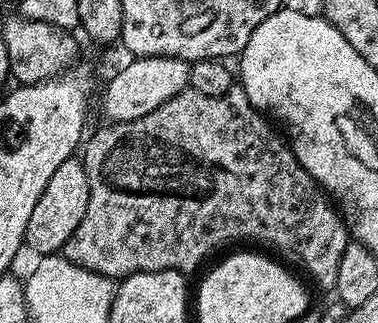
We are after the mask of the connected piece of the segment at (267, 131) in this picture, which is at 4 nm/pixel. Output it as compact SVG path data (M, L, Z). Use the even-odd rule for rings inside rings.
M185 88L178 96L166 100L162 108L154 108L154 112L138 120L104 124L101 130L96 130L93 134L91 131L82 146L82 161L90 184L90 200L86 204L86 216L82 216L82 224L74 228L74 236L70 236L70 240L64 246L63 257L90 272L98 272L113 280L123 280L130 274L142 272L196 270L200 266L200 261L215 246L224 246L227 242L238 241L239 238L253 238L254 241L265 242L268 246L280 246L281 252L289 254L322 289L328 292L335 291L338 263L342 261L342 252L346 252L350 241L348 228L344 225L344 219L340 217L339 209L330 201L329 195L320 189L320 185L310 176L310 172L306 172L306 168L298 164L291 145L281 137L278 130L276 135L275 129L277 130L277 127L261 111L252 107L244 90L233 88L226 92L226 96L202 96L202 92Z

